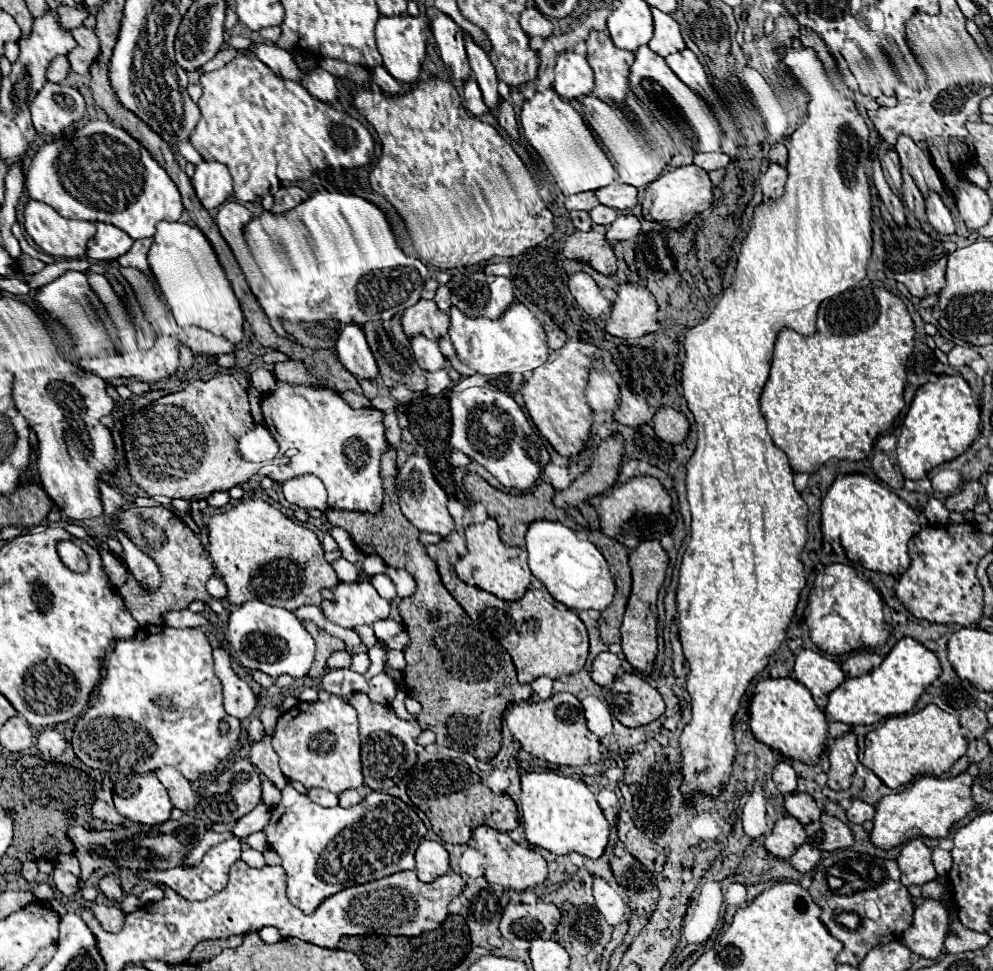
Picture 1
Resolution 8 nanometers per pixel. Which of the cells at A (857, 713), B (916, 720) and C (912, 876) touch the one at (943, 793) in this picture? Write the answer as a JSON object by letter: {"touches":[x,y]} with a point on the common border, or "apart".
{"A":"apart","B":{"touches":[921,776]},"C":{"touches":[909,840]}}

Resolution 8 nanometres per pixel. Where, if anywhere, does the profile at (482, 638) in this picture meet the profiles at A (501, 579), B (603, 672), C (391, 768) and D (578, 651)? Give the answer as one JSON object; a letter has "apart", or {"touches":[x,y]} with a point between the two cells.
{"A":"apart","B":"apart","C":{"touches":[418,723]},"D":{"touches":[449,591]}}

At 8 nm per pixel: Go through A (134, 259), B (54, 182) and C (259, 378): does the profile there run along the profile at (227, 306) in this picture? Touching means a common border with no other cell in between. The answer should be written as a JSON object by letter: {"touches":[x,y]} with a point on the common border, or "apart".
{"A":{"touches":[147,260]},"B":{"touches":[165,221]},"C":"apart"}

